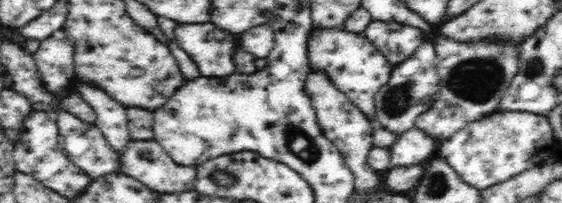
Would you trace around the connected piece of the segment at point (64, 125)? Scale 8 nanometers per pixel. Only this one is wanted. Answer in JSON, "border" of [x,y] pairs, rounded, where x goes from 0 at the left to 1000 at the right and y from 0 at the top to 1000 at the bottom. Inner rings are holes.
{"border":[[[107,547],[101,576],[103,650],[107,650],[107,734],[135,823],[142,828],[142,842],[164,882],[174,882],[210,847],[215,823],[212,813],[214,754],[194,714],[181,645],[171,616],[144,596],[139,576],[117,557],[117,547]]]}

